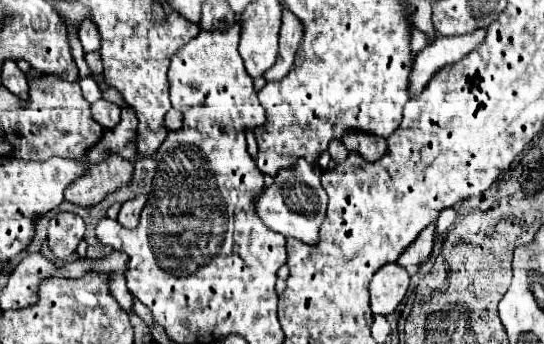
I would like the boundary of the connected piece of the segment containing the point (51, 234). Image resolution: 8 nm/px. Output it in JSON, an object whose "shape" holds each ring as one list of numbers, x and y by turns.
{"shape":[[58,212,56,216,52,216,48,220,48,246,50,246,50,252,56,258,66,260,76,250,80,240,84,238,84,230,86,230,86,224,78,214]]}

